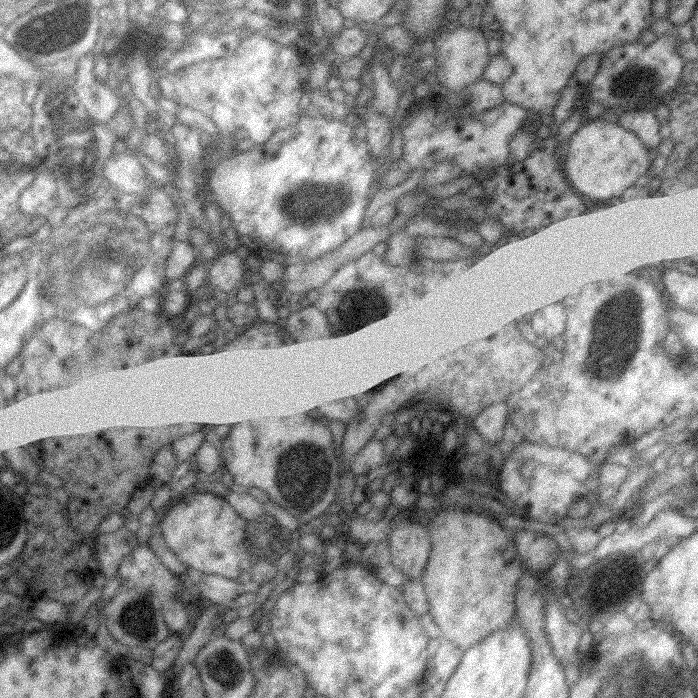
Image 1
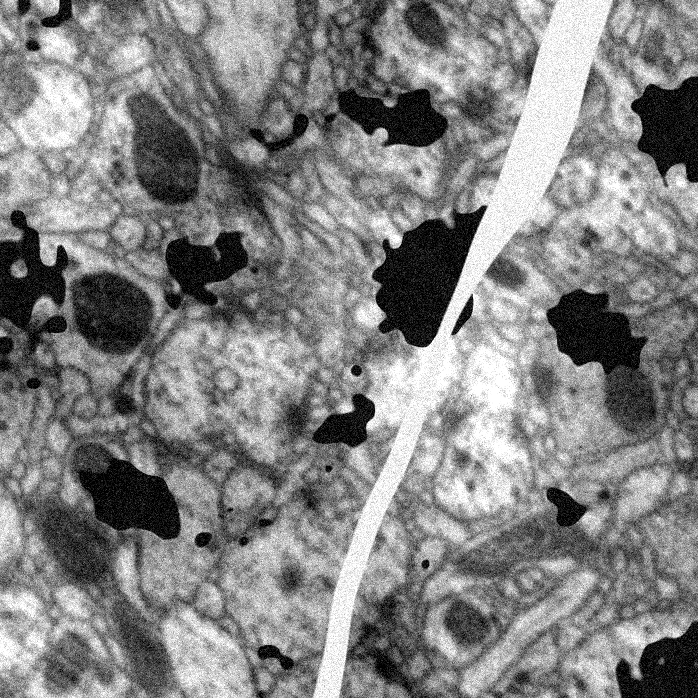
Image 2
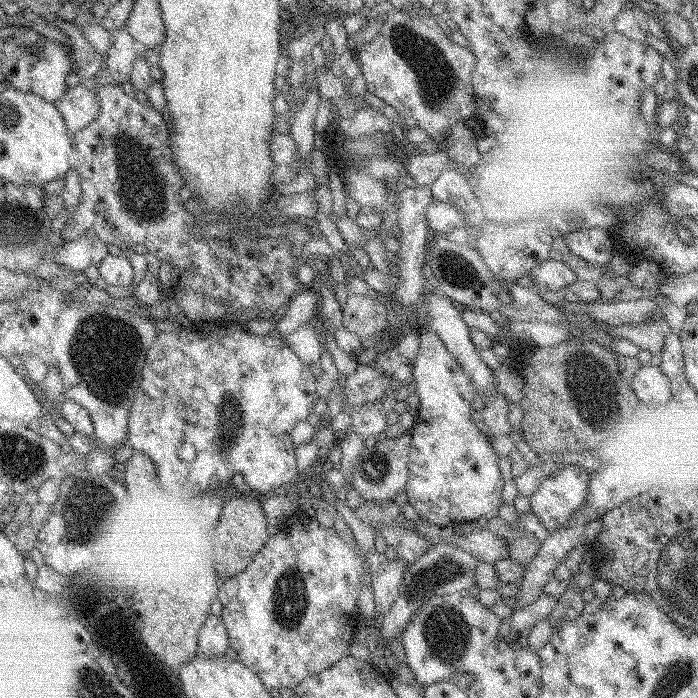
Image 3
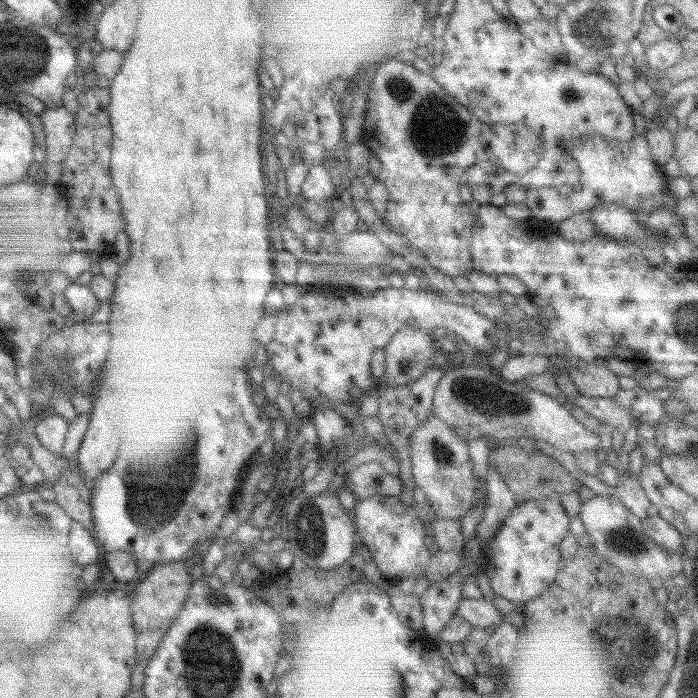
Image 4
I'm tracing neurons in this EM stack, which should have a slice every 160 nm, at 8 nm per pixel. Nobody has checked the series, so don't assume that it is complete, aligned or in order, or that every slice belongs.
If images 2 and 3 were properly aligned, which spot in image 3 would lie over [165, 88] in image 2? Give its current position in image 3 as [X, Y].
[149, 120]

